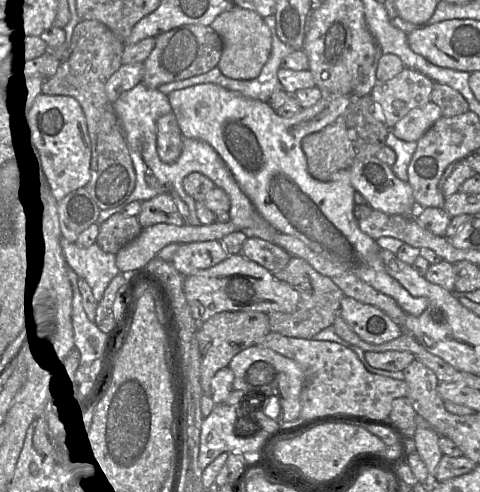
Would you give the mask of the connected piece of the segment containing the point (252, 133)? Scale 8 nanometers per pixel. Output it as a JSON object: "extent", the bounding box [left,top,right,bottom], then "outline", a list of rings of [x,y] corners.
{"extent":[167,83,427,316],"outline":[[[213,83],[175,90],[170,92],[167,98],[183,137],[202,140],[218,153],[242,192],[276,231],[298,238],[334,265],[393,298],[407,314],[419,316],[427,308],[426,297],[413,297],[387,273],[381,257],[381,247],[376,240],[360,230],[353,213],[355,189],[351,184],[349,169],[338,171],[328,181],[317,180],[308,171],[307,158],[301,147],[302,139],[333,123],[353,100],[351,95],[324,95],[316,104],[303,108],[290,118],[277,115],[268,102],[247,98]]]}

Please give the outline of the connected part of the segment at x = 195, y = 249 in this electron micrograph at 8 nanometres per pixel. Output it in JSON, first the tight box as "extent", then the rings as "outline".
{"extent":[171,240,228,277],"outline":[[[209,240],[180,244],[171,262],[186,277],[213,267],[228,256],[220,241]]]}

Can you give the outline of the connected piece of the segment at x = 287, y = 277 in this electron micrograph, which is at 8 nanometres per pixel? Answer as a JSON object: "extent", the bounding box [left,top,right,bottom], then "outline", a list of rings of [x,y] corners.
{"extent":[269,257,344,339],"outline":[[[291,257],[283,269],[271,273],[276,279],[287,282],[298,292],[299,302],[293,312],[269,312],[270,331],[289,337],[312,339],[315,334],[333,324],[339,315],[340,301],[344,294],[330,278],[318,273],[299,257]]]}

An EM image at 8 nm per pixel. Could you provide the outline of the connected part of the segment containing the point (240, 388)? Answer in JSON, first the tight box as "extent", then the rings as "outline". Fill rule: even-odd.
{"extent":[225,345,303,422],"outline":[[[252,345],[230,361],[228,368],[234,374],[232,391],[225,404],[236,405],[241,398],[261,397],[261,395],[276,395],[280,402],[280,416],[284,422],[296,420],[300,416],[300,393],[303,387],[303,372],[295,361],[262,346]]]}

